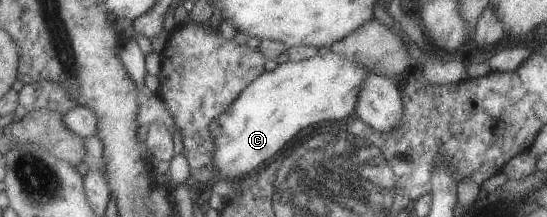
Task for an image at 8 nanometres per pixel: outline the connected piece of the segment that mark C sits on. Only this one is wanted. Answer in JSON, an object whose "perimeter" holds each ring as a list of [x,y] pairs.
{"perimeter":[[[329,52],[306,60],[288,60],[285,64],[277,64],[271,72],[259,74],[245,86],[233,104],[209,124],[215,146],[215,174],[208,178],[235,182],[270,162],[284,148],[285,142],[307,126],[339,121],[353,115],[361,84],[371,73],[353,58]]]}

